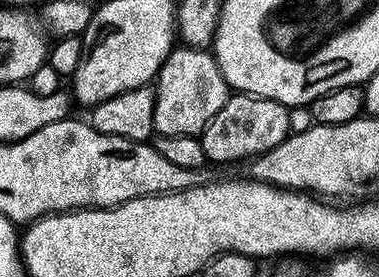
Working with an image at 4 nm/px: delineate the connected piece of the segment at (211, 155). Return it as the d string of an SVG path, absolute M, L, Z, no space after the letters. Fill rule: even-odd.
M244 93L230 94L229 99L215 113L215 117L200 136L205 150L205 158L212 163L237 163L240 159L252 160L254 157L275 149L284 139L289 138L289 110L274 99L261 99L257 95Z

